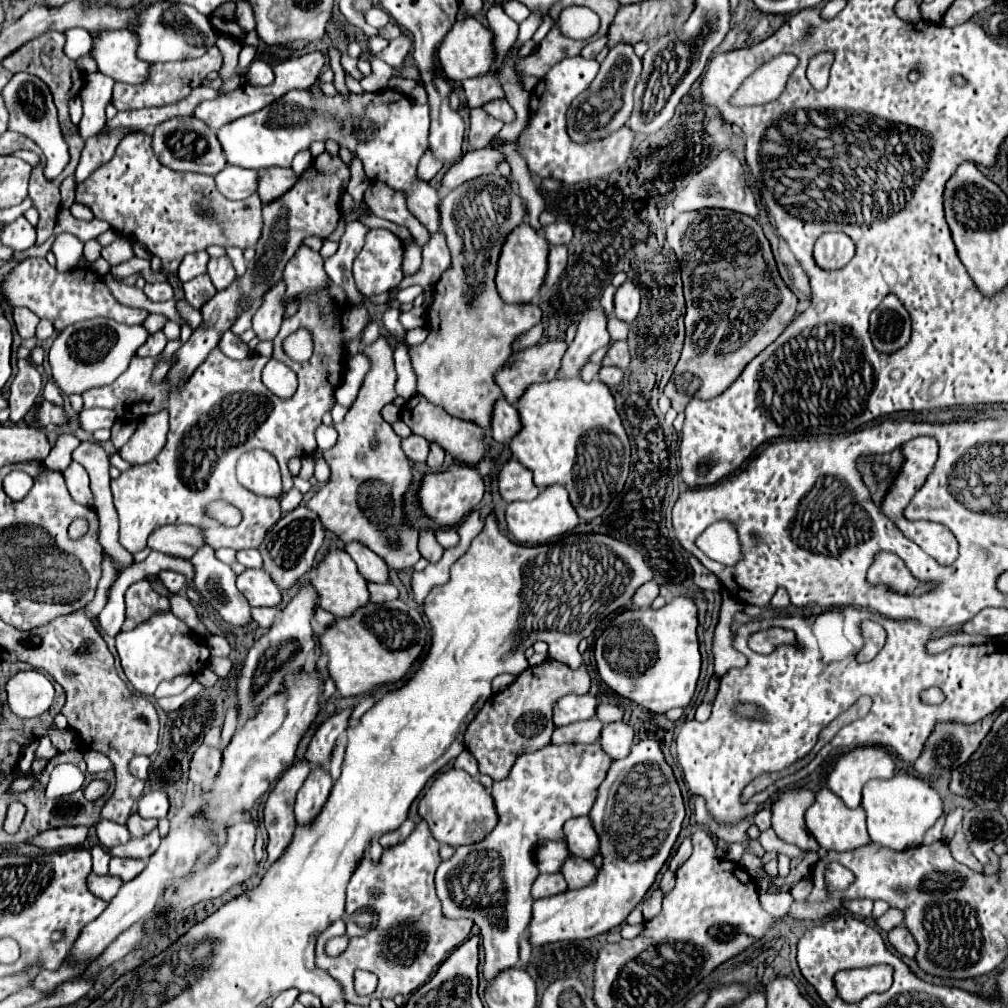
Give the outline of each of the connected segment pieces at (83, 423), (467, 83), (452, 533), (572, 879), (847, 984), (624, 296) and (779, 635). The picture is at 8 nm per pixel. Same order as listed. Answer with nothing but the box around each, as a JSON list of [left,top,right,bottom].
[[77,409,117,433],[461,69,505,107],[435,529,459,548],[561,857,599,889],[835,965,893,1003],[615,281,639,323],[749,627,795,654]]

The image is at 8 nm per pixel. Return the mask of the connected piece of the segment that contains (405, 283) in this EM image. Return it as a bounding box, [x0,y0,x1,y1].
[393,231,449,293]

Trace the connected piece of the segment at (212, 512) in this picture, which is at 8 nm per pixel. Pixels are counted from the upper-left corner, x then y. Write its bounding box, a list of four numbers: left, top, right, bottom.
[206,501,242,527]

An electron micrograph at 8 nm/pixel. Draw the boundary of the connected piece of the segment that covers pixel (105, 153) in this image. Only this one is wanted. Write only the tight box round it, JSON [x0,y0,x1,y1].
[75,129,131,181]

